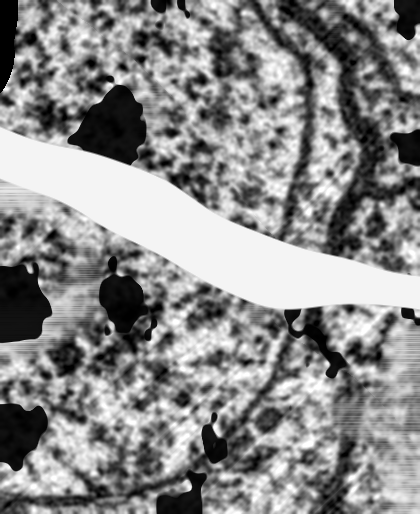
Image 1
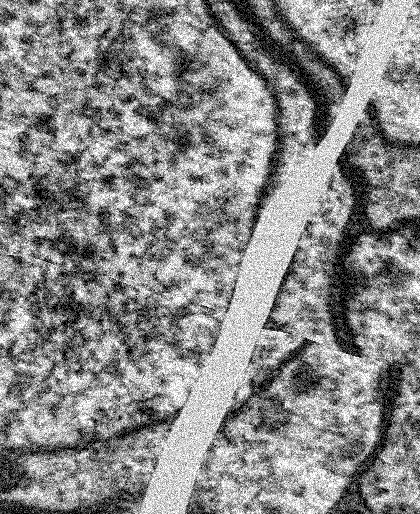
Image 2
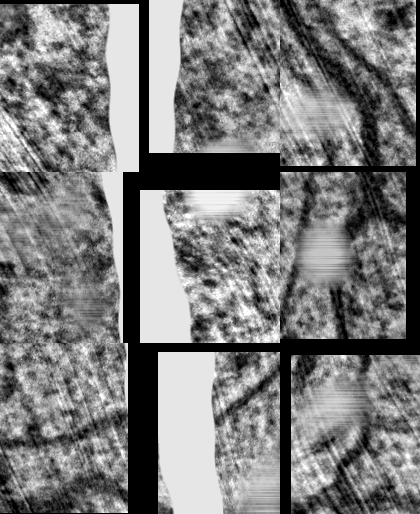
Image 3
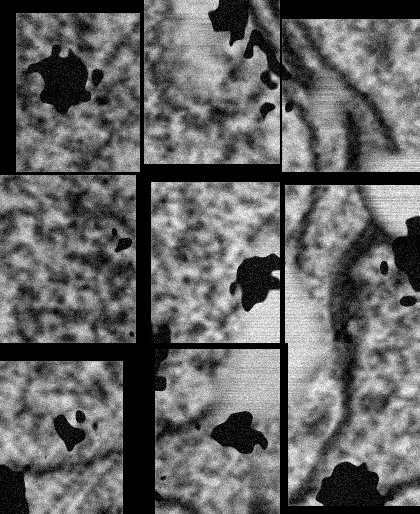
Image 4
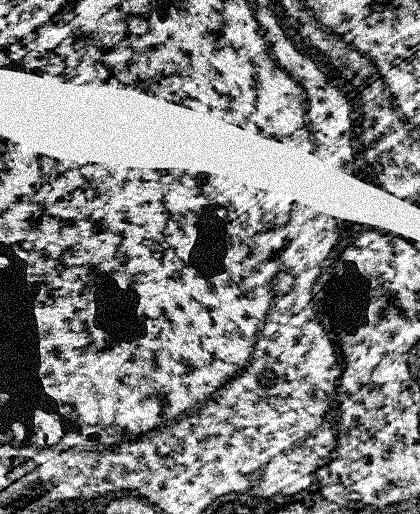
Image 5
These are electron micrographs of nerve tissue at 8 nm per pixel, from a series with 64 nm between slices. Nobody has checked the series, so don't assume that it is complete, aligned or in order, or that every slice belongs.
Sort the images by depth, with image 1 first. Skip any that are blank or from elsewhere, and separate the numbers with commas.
1, 2, 4, 3, 5

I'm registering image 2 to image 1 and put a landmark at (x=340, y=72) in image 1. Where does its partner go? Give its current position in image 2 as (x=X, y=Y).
(x=314, y=107)

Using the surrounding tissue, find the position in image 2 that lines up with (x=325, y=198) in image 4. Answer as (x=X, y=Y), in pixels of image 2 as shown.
(x=282, y=172)

